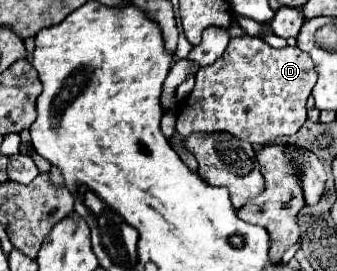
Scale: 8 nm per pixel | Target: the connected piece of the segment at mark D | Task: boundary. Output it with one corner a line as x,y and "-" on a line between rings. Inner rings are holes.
236,36
230,38
224,54
210,66
196,72
196,86
188,98
184,98
176,108
176,132
180,136
190,136
192,132
228,132
236,138
250,142
252,146
272,144
280,136
296,134
306,120
306,100
316,84
316,70
312,58
298,48
272,48
262,38

